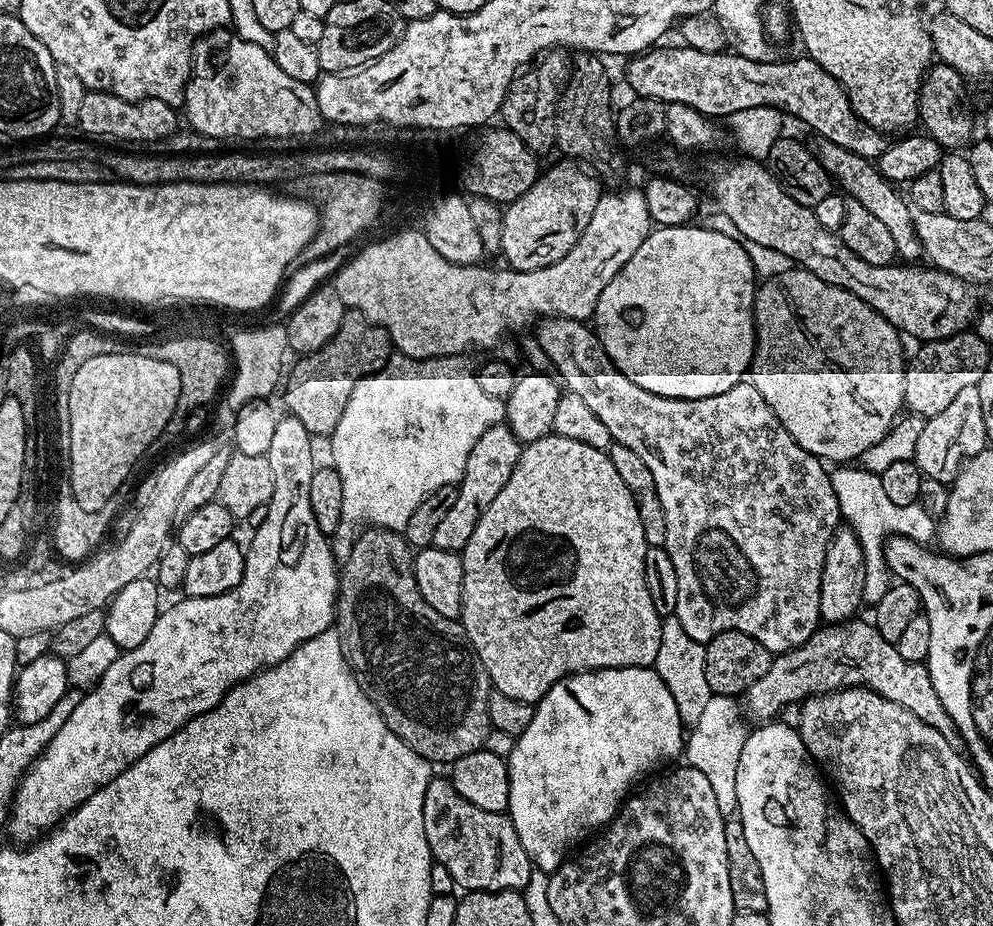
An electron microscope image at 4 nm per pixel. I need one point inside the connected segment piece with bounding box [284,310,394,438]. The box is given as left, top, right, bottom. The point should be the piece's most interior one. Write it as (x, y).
(319, 385)

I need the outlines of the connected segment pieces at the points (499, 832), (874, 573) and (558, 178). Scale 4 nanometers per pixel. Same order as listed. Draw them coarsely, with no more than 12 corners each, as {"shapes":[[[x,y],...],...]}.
{"shapes":[[[451,779],[426,786],[433,861],[457,889],[519,892],[534,865],[512,817]],[[831,469],[840,515],[864,551],[863,599],[874,606],[890,573],[884,542],[927,545],[937,521],[919,503],[872,508],[875,475]],[[571,159],[503,209],[500,252],[529,272],[558,262],[602,185]]]}

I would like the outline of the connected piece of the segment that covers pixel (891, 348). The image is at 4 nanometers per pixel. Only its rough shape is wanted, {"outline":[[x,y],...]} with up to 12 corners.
{"outline":[[807,270],[757,287],[750,383],[812,456],[904,408],[901,333]]}

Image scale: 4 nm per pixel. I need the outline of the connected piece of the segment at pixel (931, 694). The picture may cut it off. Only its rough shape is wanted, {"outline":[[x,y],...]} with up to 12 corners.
{"outline":[[860,618],[821,626],[743,693],[756,722],[791,703],[868,688],[960,732],[927,663]]}

